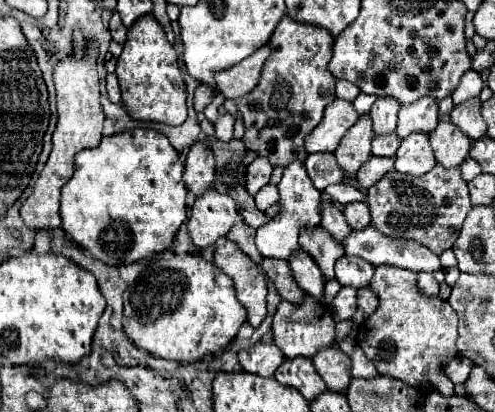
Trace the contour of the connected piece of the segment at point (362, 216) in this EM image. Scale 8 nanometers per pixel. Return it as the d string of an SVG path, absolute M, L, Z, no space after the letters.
M349 203L343 207L343 213L347 217L347 223L351 225L351 229L363 229L371 223L371 217L369 217L369 207L367 203Z

